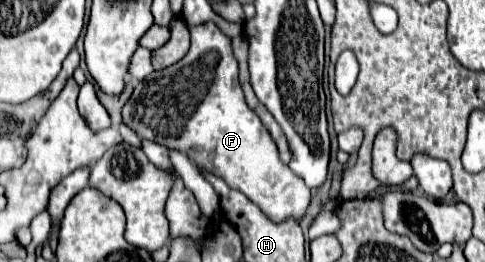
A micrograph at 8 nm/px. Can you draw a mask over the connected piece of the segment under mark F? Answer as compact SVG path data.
M212 21L186 27L192 35L190 51L176 65L170 65L164 71L154 71L148 79L144 79L144 83L136 85L130 101L122 109L124 123L134 129L138 137L156 141L168 149L178 149L206 171L222 177L232 189L242 191L252 203L256 203L260 211L274 223L282 223L290 217L300 221L310 207L310 189L298 175L290 171L288 165L280 161L278 147L268 129L246 105L244 91L238 81L238 61L234 57L232 39L224 35L220 27Z

